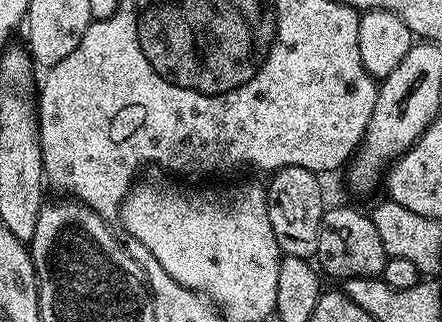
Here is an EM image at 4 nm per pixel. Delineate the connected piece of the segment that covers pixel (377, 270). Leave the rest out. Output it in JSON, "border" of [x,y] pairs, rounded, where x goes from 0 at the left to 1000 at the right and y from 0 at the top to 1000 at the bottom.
{"border":[[[738,643],[726,671],[722,764],[713,798],[724,842],[738,860],[756,857],[765,876],[794,863],[860,860],[871,832],[873,804],[867,748],[857,739],[857,717],[848,708],[848,689],[835,665],[826,658],[821,665],[808,646]]]}

